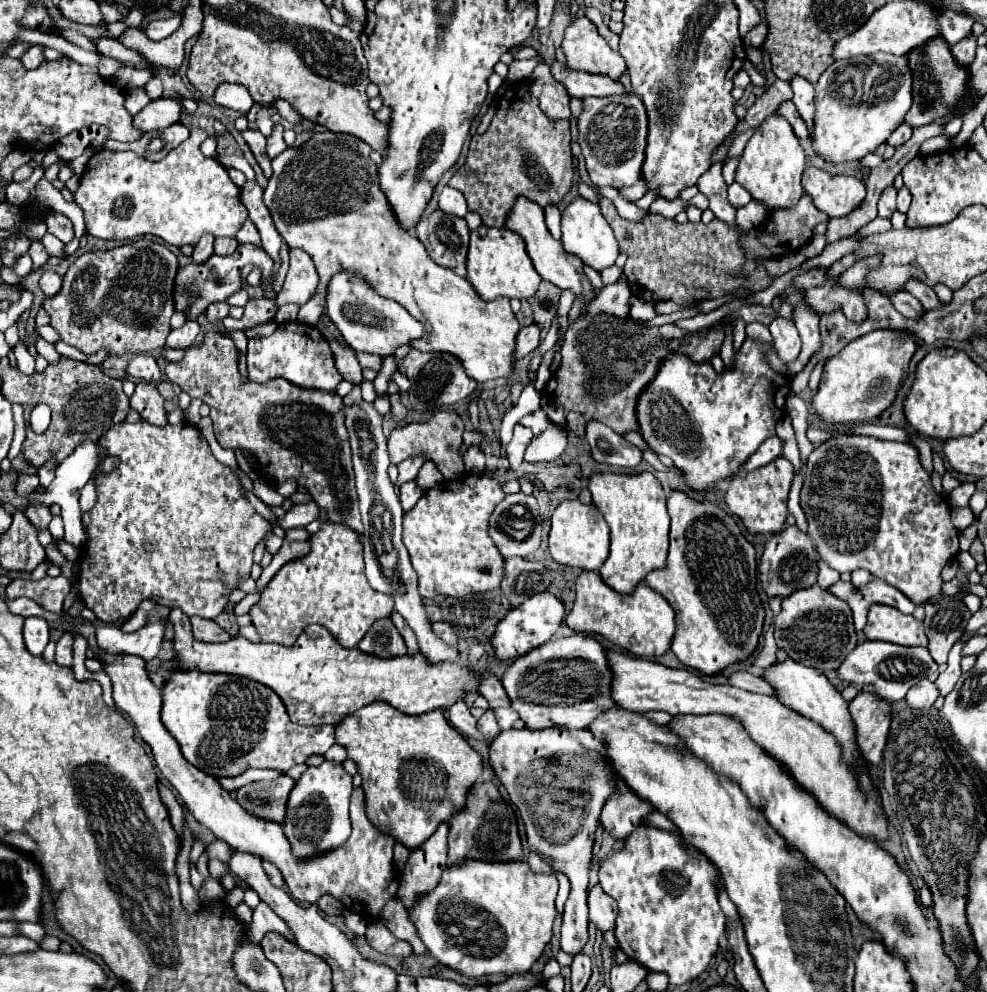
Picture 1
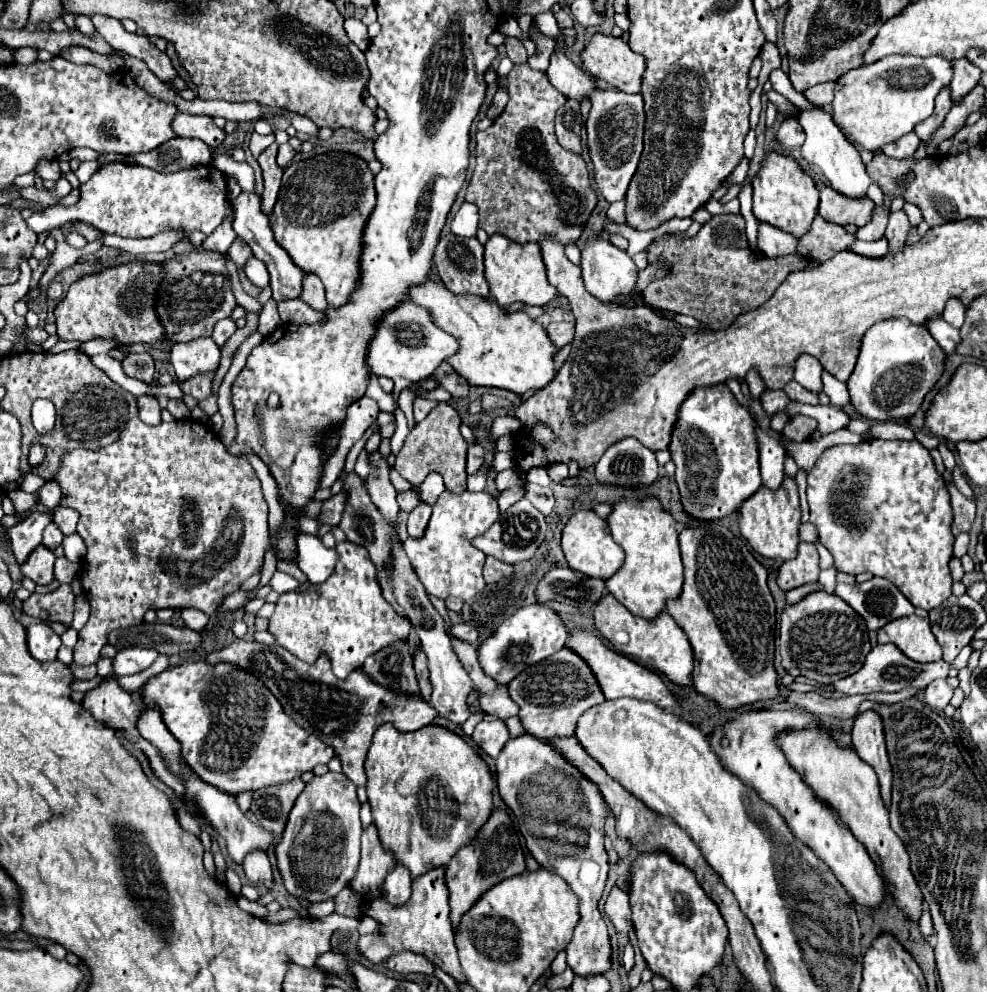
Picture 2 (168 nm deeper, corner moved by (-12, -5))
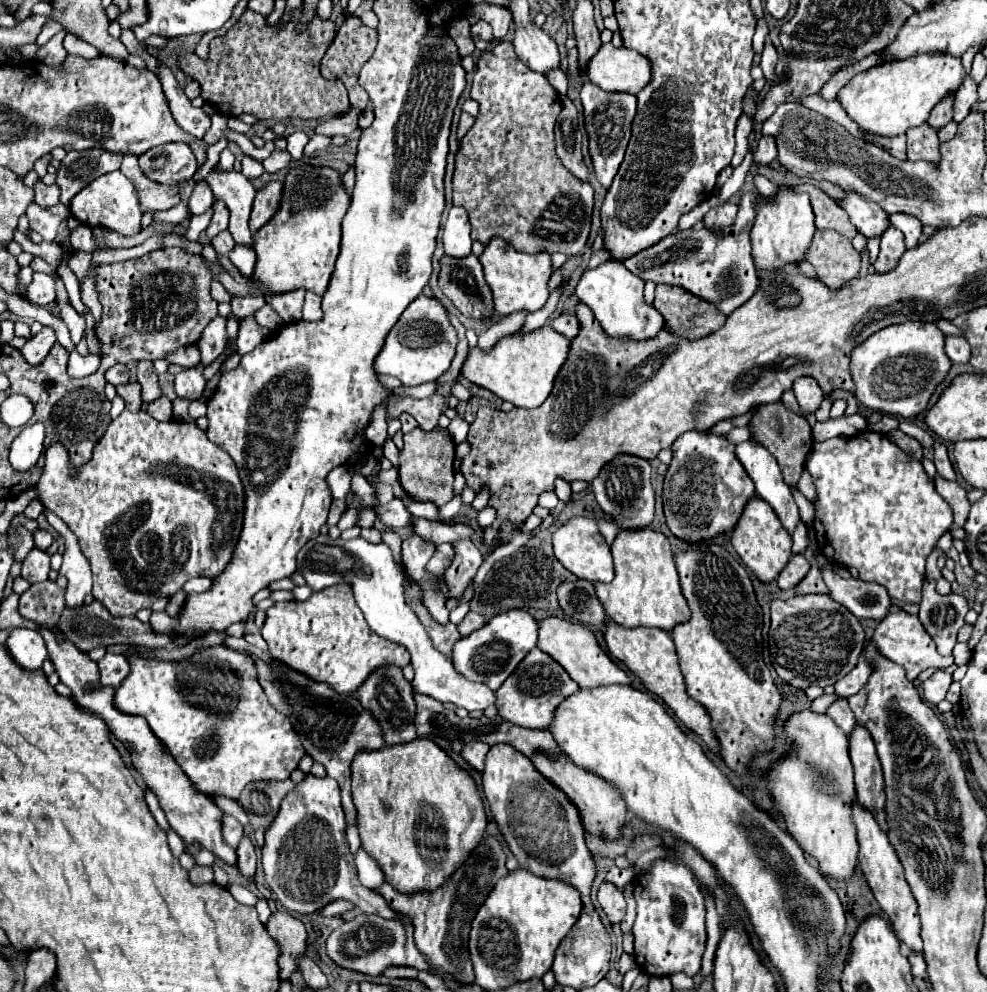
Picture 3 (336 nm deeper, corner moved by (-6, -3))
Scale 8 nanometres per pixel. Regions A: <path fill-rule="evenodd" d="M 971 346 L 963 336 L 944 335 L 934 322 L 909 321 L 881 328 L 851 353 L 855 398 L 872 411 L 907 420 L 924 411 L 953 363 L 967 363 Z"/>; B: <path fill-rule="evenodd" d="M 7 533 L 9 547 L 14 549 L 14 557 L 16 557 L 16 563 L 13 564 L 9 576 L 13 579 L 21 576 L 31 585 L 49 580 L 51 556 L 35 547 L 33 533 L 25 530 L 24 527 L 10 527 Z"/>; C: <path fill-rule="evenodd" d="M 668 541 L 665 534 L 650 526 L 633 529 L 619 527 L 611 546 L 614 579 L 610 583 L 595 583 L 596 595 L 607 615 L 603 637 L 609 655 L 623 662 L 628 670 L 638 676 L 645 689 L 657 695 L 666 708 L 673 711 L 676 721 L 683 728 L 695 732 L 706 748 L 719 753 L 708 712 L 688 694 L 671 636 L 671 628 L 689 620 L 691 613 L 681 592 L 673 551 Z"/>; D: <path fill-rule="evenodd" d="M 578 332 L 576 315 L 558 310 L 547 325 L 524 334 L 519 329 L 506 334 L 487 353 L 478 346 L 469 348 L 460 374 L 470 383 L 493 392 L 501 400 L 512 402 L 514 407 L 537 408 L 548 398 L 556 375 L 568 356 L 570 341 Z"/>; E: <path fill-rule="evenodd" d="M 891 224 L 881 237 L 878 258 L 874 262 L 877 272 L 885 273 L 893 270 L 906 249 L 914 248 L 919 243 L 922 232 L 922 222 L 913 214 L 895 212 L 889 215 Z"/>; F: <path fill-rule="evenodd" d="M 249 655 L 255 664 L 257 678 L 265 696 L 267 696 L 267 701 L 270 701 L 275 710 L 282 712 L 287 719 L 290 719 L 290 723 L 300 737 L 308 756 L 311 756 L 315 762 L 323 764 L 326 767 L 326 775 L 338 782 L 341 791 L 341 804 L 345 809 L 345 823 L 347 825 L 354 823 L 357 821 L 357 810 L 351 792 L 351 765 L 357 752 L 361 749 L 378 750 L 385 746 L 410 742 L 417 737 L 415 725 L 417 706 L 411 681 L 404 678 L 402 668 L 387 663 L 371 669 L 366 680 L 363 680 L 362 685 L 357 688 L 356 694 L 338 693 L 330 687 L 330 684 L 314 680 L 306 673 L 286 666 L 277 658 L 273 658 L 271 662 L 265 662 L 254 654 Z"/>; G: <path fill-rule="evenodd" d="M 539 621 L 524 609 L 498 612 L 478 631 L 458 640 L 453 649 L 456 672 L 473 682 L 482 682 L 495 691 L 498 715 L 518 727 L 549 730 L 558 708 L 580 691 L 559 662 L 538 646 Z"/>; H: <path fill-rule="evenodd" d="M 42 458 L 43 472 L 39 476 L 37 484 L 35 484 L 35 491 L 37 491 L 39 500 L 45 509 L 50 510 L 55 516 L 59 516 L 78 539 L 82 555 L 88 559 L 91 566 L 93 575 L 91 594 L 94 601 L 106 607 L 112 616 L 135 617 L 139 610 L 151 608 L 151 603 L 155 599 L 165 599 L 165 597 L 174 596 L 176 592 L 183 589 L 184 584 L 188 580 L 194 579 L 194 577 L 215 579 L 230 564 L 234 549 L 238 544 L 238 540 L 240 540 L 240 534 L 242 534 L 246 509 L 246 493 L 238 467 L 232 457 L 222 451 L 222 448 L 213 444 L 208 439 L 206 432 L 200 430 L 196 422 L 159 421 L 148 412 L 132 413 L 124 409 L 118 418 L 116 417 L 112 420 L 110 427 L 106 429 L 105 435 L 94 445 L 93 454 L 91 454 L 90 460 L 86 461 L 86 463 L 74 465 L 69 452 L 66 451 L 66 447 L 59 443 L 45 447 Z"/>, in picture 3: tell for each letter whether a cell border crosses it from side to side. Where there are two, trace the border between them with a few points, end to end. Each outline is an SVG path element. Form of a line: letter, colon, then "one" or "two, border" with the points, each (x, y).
A: two, border (945, 335), (945, 354), (953, 362)
B: two, border (35, 547), (27, 553), (20, 563), (21, 575)
C: two, border (607, 617), (609, 616), (618, 624), (626, 627), (653, 626), (670, 631)
D: two, border (548, 324), (560, 333), (571, 340)
E: two, border (891, 226), (893, 225), (902, 234), (907, 248)
F: two, border (356, 694), (360, 703), (378, 721), (385, 745)
G: two, border (536, 647), (517, 664), (495, 691)
H: one

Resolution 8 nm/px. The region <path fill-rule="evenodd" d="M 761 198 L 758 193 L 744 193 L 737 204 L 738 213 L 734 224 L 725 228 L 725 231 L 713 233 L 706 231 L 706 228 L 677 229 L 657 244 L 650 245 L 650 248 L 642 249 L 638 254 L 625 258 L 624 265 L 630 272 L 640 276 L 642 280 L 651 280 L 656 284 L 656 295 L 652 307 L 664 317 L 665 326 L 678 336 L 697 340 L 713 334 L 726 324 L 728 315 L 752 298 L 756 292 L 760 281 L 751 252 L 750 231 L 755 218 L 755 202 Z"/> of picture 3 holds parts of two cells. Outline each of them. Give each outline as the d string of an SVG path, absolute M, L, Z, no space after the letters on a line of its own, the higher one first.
M744 193L737 204L734 224L725 231L713 233L706 228L677 229L650 248L625 258L624 265L642 280L685 288L695 296L713 301L724 314L730 315L752 298L760 284L751 252L750 231L755 218L755 202L761 198L758 193Z
M660 284L656 285L655 289L656 295L652 307L656 308L664 317L665 326L680 337L697 340L708 334L713 334L726 324L728 315L724 314L713 301L706 301L678 286Z

